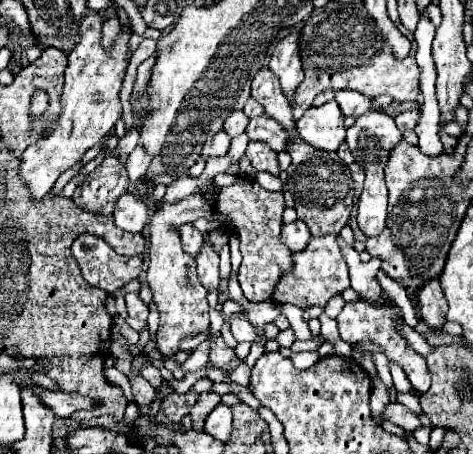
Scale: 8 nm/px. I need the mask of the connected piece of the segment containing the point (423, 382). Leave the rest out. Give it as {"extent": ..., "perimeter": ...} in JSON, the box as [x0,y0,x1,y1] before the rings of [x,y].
{"extent":[336,301,430,395],"perimeter":[[[366,301],[346,303],[344,309],[340,311],[340,315],[336,317],[336,321],[338,321],[340,337],[342,337],[346,343],[352,345],[352,343],[358,343],[358,341],[370,341],[370,343],[378,345],[378,347],[388,355],[388,359],[396,361],[396,363],[404,369],[408,381],[412,383],[412,387],[414,387],[420,395],[430,389],[430,371],[428,371],[428,367],[426,367],[426,359],[424,359],[422,355],[418,355],[418,353],[400,337],[400,333],[398,333],[396,327],[394,327],[394,319],[392,319],[392,309],[390,309],[390,307],[386,307],[386,309],[384,309],[384,307],[374,307],[374,305],[366,303]]]}

